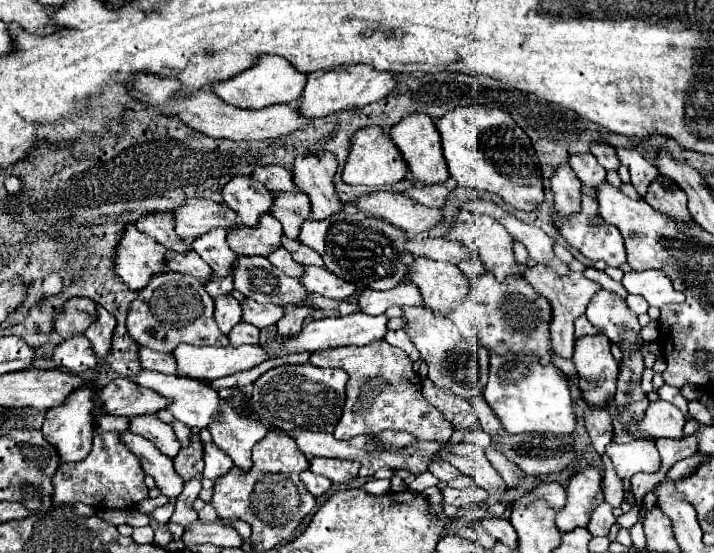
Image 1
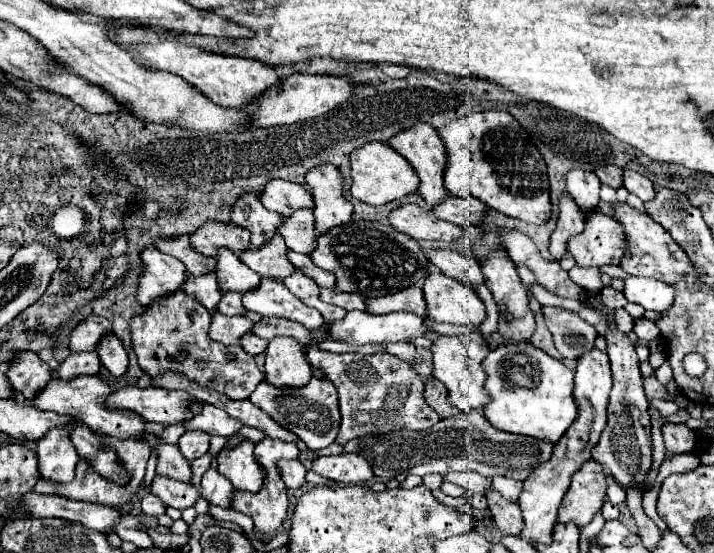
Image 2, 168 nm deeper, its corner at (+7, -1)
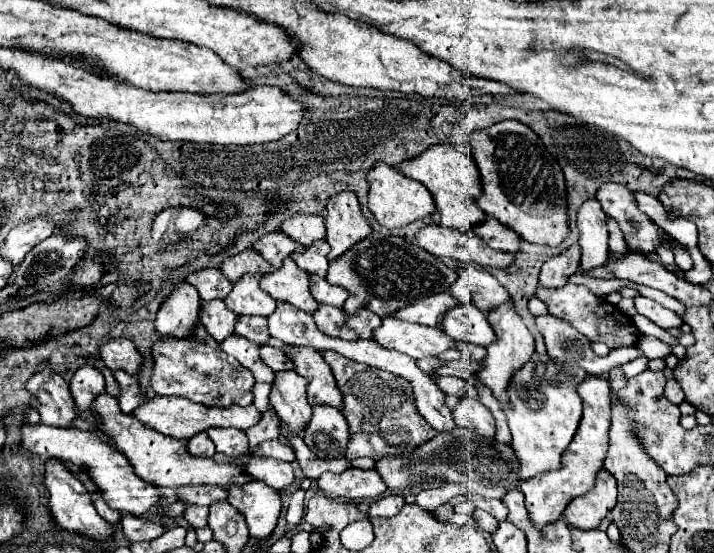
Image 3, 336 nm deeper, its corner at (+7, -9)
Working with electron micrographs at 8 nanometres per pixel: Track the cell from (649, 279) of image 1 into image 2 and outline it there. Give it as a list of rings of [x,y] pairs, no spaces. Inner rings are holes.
[[[631,275],[625,279],[625,289],[623,295],[627,301],[641,305],[643,309],[649,311],[665,311],[673,305],[675,291],[667,287],[667,283],[651,277],[641,277],[641,275]]]

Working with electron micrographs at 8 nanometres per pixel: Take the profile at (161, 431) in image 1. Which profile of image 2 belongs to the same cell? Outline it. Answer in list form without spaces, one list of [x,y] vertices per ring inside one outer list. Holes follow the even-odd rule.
[[[145,435],[145,441],[149,443],[151,449],[155,449],[157,453],[157,473],[189,483],[191,479],[191,465],[183,459],[183,455],[179,453],[177,445],[169,445],[163,443],[157,435]]]

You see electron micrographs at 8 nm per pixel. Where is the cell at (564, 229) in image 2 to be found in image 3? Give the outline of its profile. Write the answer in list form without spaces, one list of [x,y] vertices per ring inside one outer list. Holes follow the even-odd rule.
[[[573,245],[569,251],[545,261],[539,273],[539,285],[545,289],[565,287],[567,279],[579,271],[579,257],[581,257],[581,247]]]

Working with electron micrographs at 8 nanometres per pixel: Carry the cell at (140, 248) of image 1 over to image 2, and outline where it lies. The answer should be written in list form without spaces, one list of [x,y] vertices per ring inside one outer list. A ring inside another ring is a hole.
[[[145,247],[139,257],[143,263],[143,271],[139,277],[139,291],[135,297],[143,307],[147,307],[157,297],[181,289],[185,281],[185,267],[179,259],[165,255],[155,247]]]

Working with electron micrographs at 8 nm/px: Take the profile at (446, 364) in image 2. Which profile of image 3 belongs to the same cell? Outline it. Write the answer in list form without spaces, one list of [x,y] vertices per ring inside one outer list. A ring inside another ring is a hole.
[[[469,397],[459,399],[459,405],[455,407],[453,417],[459,427],[475,431],[477,435],[483,435],[483,437],[495,437],[495,419],[489,413],[489,409],[479,401],[473,401]]]

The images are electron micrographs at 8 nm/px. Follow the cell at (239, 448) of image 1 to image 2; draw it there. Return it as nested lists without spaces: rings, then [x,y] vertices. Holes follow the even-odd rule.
[[[243,439],[231,449],[221,449],[217,453],[217,469],[225,475],[235,489],[243,491],[259,491],[265,479],[265,471],[253,457],[255,443],[251,439]]]

